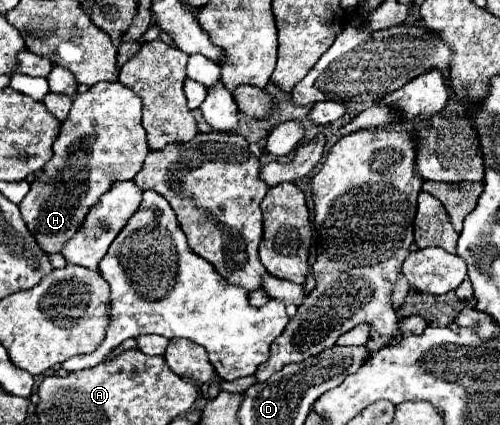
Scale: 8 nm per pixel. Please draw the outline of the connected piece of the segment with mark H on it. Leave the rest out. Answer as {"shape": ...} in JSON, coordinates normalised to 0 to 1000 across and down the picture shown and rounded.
{"shape":[[[196,193],[168,221],[148,226],[144,259],[108,334],[108,367],[40,480],[52,536],[92,598],[124,588],[128,569],[152,546],[196,466],[220,447],[224,428],[264,424],[284,400],[300,353],[280,278],[280,231],[240,193]]]}

